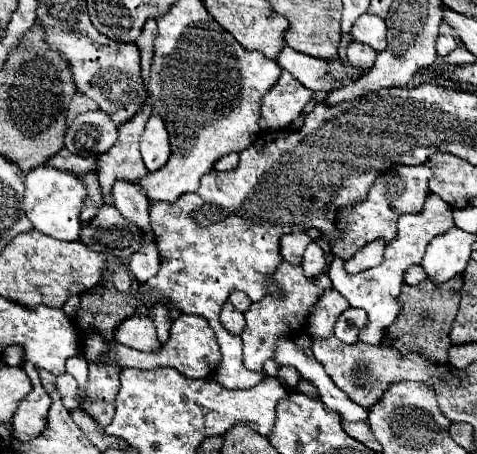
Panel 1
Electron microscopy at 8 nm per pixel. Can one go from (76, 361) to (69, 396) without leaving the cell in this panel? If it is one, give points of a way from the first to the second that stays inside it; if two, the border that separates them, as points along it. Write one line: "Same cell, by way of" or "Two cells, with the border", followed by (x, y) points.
Two cells, with the border (66, 371), (69, 374), (72, 374), (73, 378), (75, 378), (75, 380), (77, 381), (78, 401), (80, 405)

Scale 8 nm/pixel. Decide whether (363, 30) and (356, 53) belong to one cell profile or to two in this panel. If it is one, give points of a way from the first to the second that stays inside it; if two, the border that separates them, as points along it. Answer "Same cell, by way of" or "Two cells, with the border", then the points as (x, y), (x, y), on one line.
Two cells, with the border (352, 41), (369, 45), (371, 48), (373, 48), (374, 51), (377, 51), (378, 53)

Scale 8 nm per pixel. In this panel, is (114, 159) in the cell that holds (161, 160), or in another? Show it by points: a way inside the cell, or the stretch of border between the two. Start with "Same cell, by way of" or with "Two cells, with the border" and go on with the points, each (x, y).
Two cells, with the border (149, 173), (141, 156), (140, 139), (143, 132), (145, 132), (147, 120), (154, 113)

